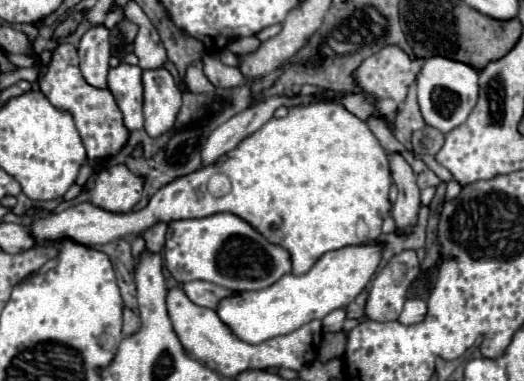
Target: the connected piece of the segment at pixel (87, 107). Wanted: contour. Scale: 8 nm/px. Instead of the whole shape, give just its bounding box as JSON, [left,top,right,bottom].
[39,43,129,161]

